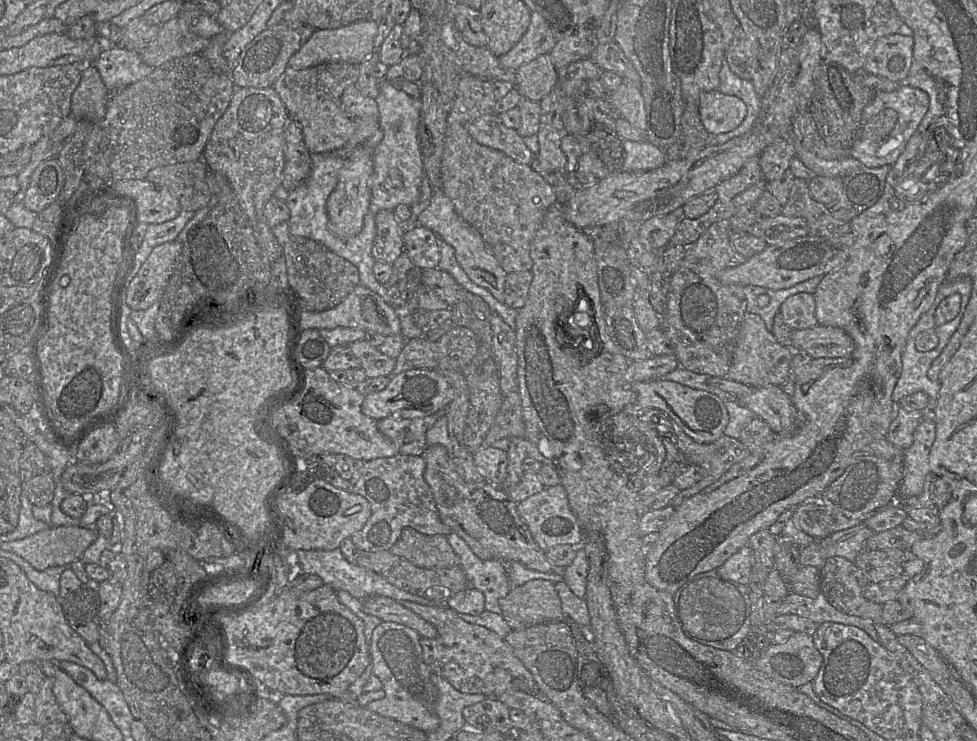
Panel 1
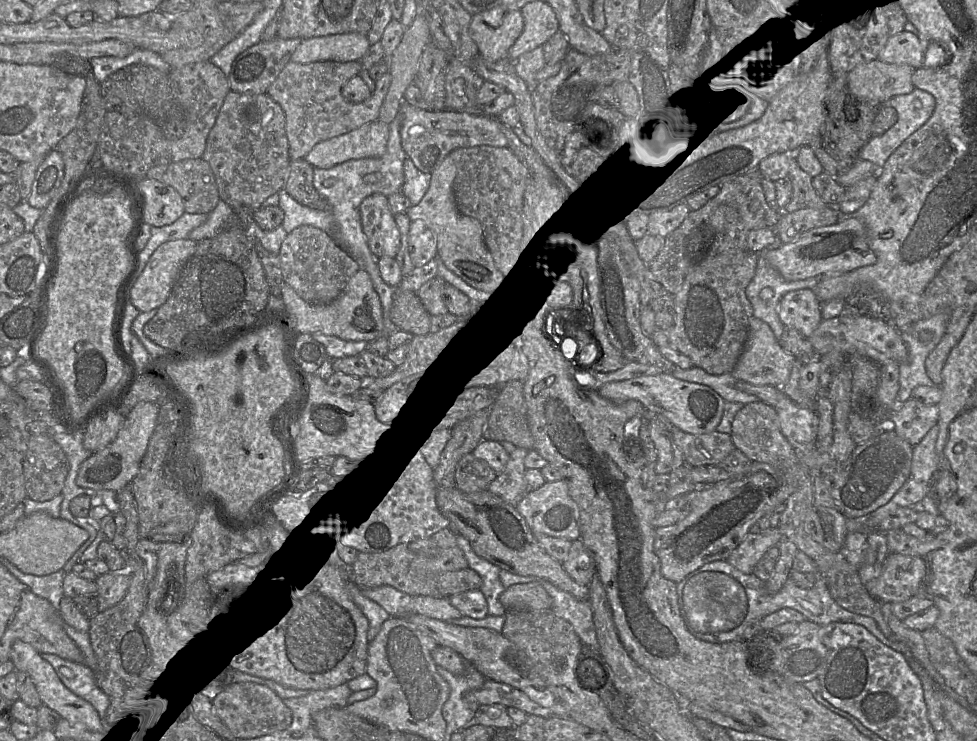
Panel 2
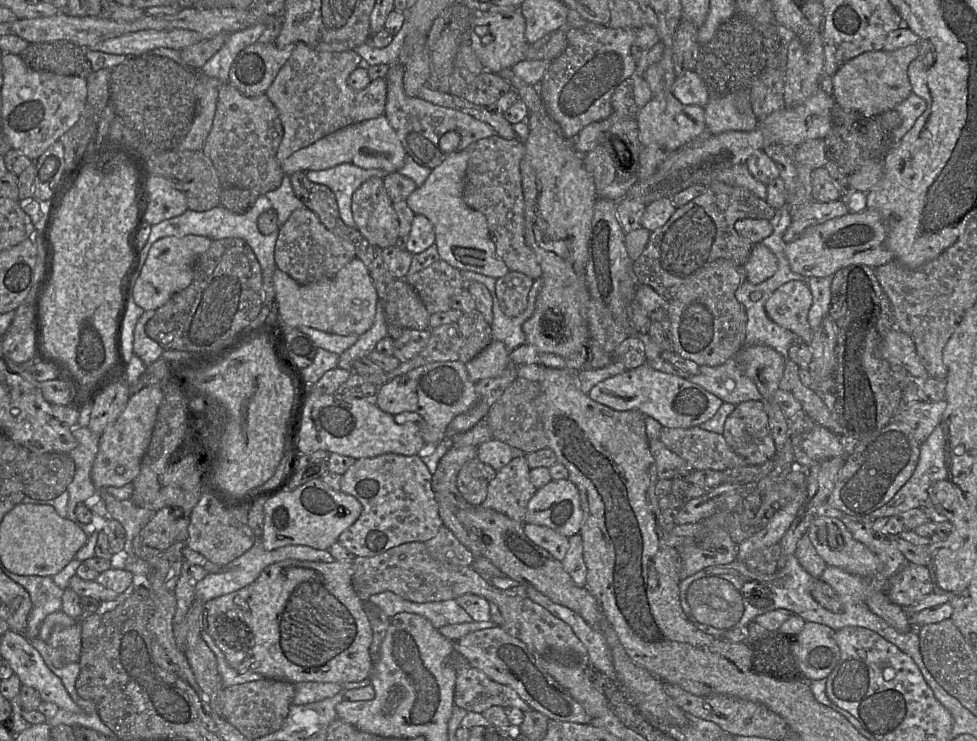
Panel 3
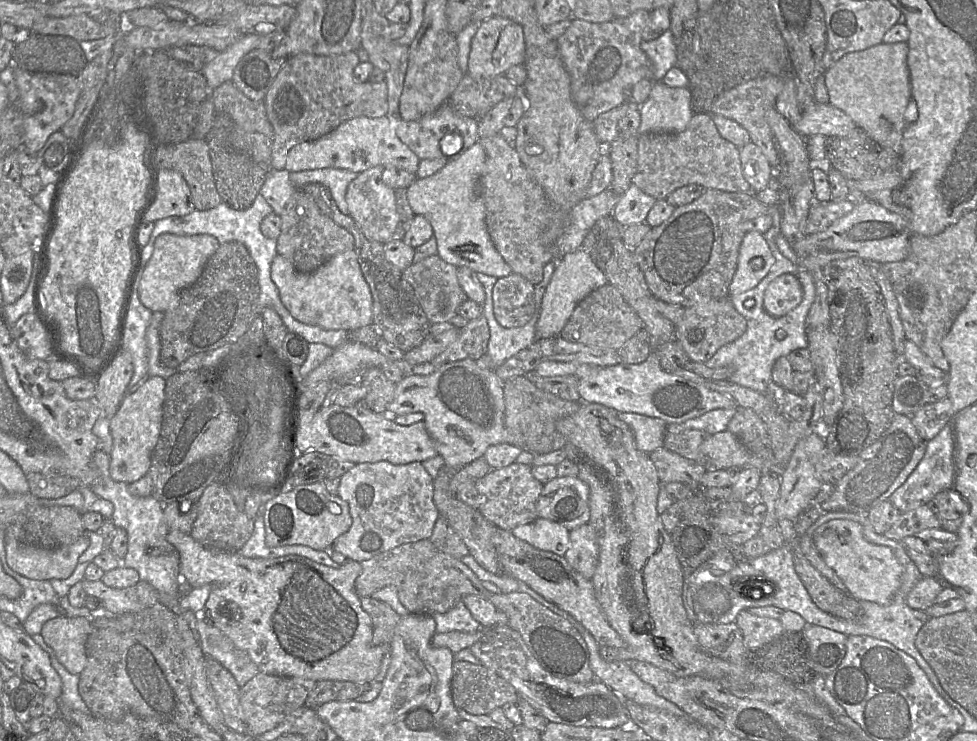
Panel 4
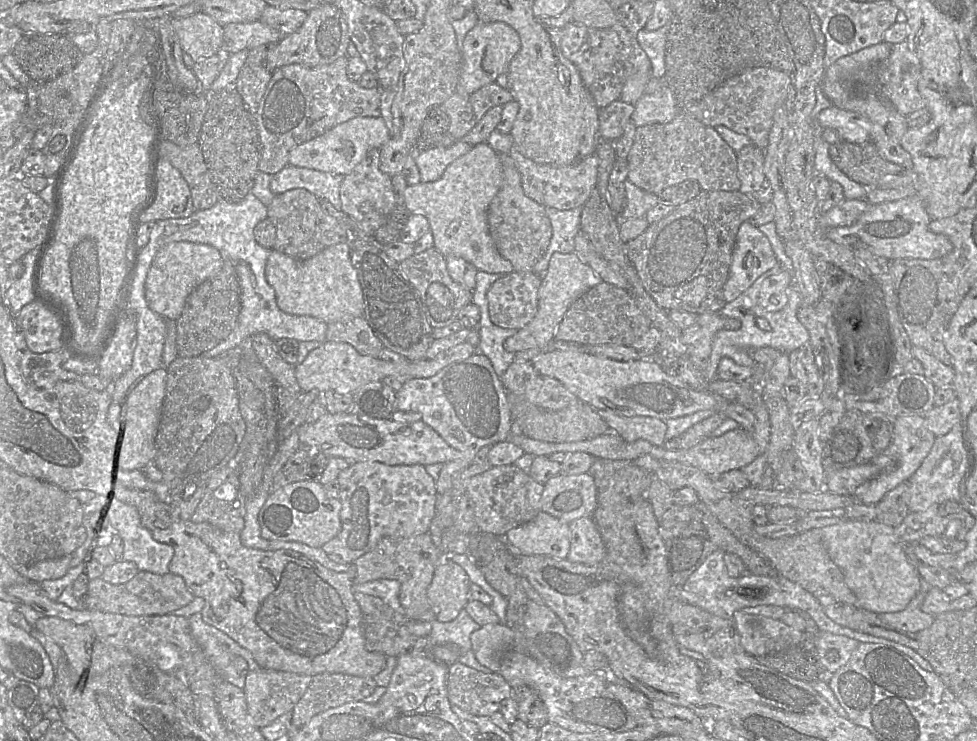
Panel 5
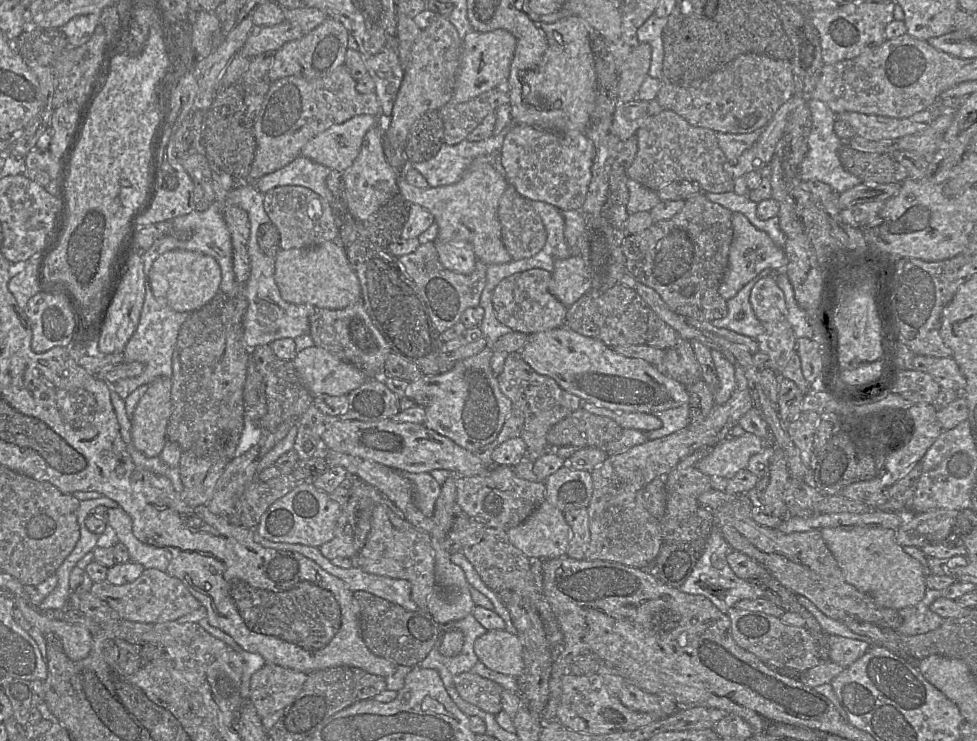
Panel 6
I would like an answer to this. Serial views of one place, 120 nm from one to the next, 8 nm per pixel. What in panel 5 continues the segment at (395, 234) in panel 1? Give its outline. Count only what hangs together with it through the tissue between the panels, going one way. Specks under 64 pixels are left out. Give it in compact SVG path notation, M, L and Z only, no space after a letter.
M371 149L366 157L347 175L340 186L342 211L350 216L362 230L373 236L396 206L392 178L380 170L380 150Z

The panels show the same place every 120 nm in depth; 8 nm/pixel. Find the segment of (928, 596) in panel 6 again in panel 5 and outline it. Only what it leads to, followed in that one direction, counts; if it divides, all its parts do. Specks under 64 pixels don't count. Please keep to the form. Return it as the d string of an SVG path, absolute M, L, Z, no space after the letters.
M921 576L919 577L920 590L916 596L909 602L907 607L900 612L878 614L883 622L895 627L896 629L912 633L920 632L929 628L933 624L935 616L924 613L921 609L923 601L932 587L924 578Z

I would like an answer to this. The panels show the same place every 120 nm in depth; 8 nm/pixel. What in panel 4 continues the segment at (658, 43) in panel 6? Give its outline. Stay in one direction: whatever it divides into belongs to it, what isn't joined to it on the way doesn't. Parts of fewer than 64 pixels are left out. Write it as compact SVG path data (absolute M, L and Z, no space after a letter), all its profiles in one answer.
M666 30L654 40L642 41L640 49L651 62L651 79L654 82L660 82L676 64L676 42L669 30Z

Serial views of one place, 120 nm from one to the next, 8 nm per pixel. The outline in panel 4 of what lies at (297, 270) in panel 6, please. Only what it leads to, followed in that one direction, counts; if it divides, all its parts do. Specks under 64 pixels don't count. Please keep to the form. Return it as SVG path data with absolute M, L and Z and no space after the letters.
M354 249L338 253L311 273L299 273L281 257L275 257L270 266L270 277L276 286L280 300L297 321L318 326L325 330L355 329L373 324L373 298L369 284L364 278L357 253Z

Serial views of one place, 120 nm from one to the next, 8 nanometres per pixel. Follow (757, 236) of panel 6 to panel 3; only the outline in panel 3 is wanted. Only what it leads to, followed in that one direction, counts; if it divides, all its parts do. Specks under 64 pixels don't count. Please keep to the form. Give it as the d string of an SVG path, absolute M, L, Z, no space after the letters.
M761 243L752 246L750 255L744 264L744 279L752 284L760 284L777 271L778 261L774 253Z

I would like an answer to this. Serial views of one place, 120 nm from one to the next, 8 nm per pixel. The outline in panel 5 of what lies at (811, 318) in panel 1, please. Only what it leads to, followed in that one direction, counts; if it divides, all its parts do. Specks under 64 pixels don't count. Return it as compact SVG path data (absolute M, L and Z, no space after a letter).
M781 268L779 273L763 281L759 291L758 304L769 312L783 309L788 302L787 291L791 285L791 274Z

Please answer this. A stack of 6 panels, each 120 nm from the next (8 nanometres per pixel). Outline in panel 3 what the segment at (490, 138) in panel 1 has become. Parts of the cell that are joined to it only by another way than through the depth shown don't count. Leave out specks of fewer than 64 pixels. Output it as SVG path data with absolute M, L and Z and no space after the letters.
M400 63L391 65L385 78L388 88L383 115L387 117L391 126L395 129L407 154L419 165L433 170L450 155L440 148L440 139L448 131L456 131L460 135L460 142L455 152L463 151L462 149L465 149L471 143L496 134L492 126L467 113L441 107L418 97L407 96L403 88L404 66Z

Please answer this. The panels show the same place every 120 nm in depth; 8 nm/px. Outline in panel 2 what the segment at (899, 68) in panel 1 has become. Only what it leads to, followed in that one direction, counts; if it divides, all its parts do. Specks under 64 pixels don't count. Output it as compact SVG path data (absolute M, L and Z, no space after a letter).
M902 31L884 43L877 60L897 65L909 65L914 69L923 66L927 43L921 42L913 32Z

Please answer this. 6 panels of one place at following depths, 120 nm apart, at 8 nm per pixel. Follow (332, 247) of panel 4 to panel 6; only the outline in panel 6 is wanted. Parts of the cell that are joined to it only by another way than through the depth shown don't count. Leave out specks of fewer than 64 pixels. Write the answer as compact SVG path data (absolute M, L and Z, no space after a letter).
M279 186L264 194L264 209L275 225L283 250L317 246L339 240L339 222L333 207L304 186Z

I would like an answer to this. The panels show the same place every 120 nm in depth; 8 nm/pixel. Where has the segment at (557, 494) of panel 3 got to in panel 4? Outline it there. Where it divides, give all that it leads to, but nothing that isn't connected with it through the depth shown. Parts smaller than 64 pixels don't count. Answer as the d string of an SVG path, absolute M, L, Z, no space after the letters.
M557 476L543 485L536 514L537 518L554 521L569 531L588 523L589 486L578 476Z

